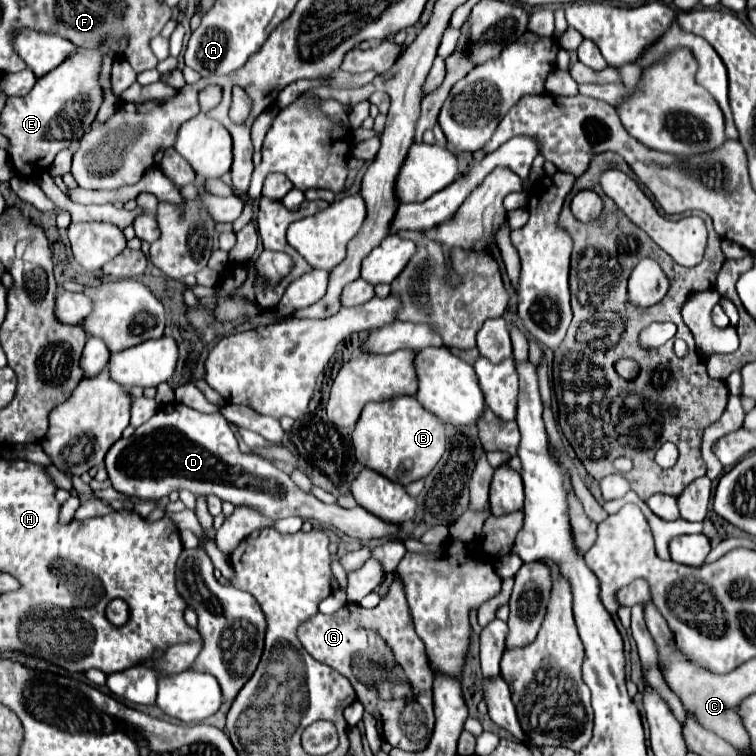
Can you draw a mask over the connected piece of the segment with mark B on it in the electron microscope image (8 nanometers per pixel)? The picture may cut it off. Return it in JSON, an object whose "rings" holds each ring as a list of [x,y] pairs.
{"rings":[[[398,395],[382,403],[368,403],[352,433],[352,443],[358,461],[394,483],[408,485],[426,477],[446,451],[444,423],[430,411],[420,407],[416,397]]]}

